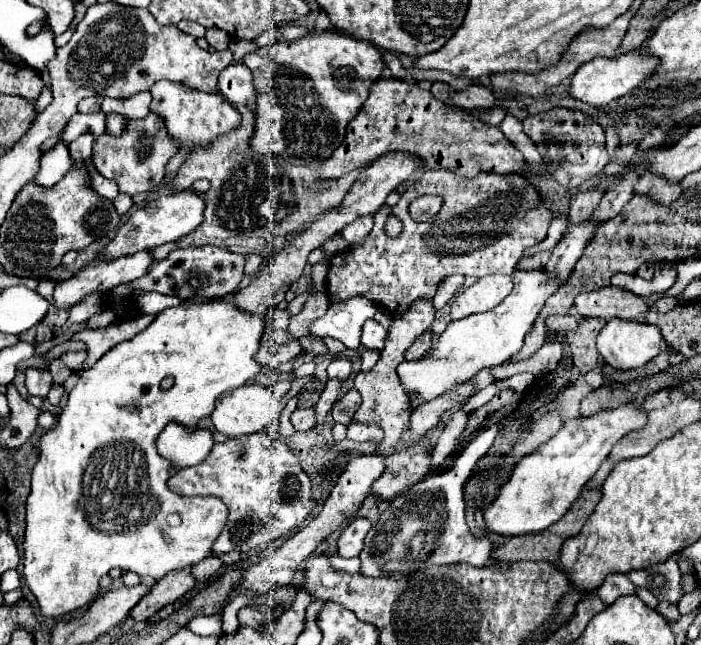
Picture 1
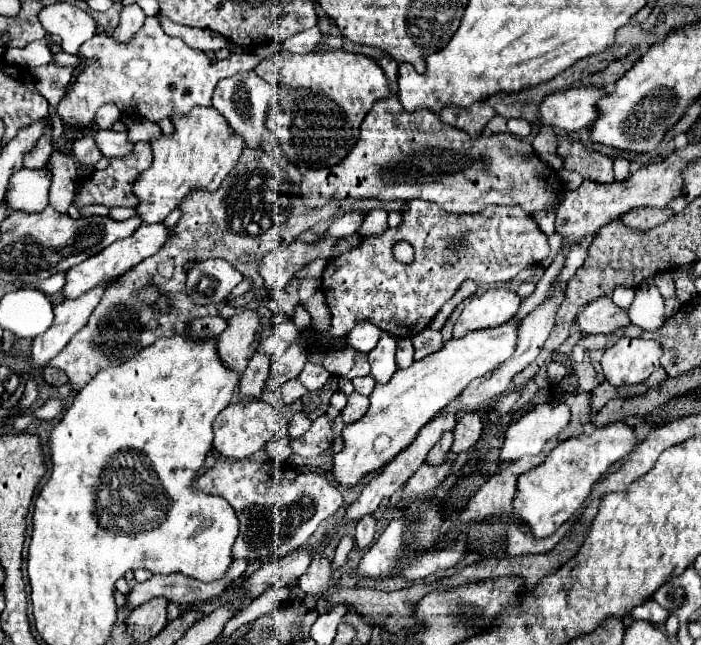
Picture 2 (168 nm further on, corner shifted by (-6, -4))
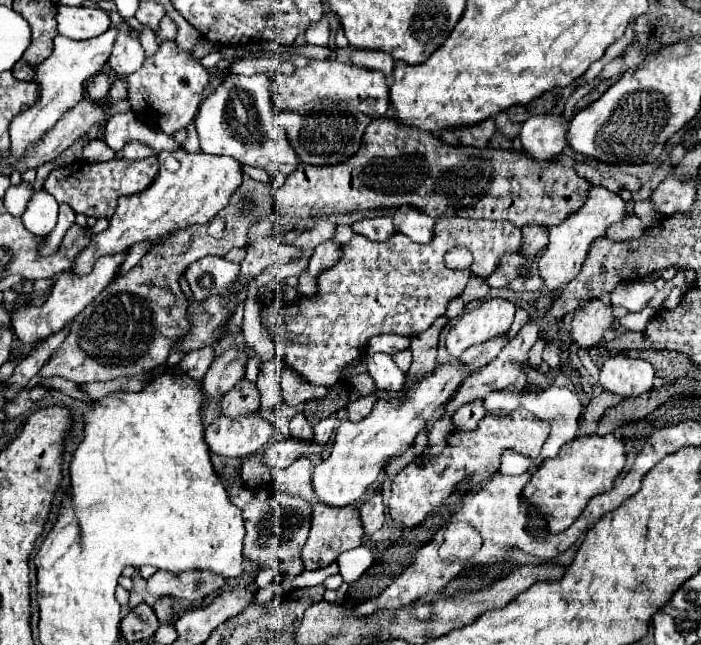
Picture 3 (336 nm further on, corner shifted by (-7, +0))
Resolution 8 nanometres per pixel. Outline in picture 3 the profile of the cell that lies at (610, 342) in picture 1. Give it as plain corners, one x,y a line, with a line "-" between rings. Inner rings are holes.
614,355
608,357
600,369
600,383
604,389
612,393
620,393
624,397
640,395
652,389
656,371
652,363
640,357
628,355

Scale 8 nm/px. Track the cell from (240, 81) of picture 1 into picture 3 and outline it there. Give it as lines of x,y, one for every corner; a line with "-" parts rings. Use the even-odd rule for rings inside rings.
258,73
250,77
248,75
228,75
220,83
220,87
200,105
198,119
196,119
196,131
200,137
200,149
204,153
230,155
244,165
266,169
270,175
278,175
278,173
290,175
298,167
298,157
286,139
284,127
276,125
274,121
274,105
270,99
270,79
266,73

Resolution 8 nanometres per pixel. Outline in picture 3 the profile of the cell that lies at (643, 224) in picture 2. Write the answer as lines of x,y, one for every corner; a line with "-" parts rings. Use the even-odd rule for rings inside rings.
626,215
622,221
608,227
606,237
614,241
626,241
626,239
638,239
644,233
644,225
638,215

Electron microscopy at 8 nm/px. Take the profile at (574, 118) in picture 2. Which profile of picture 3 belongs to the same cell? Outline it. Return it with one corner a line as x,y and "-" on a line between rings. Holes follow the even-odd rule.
534,115
530,117
522,131
520,141
524,145
524,151
538,159
540,163
546,163
562,153
562,149
568,145
566,131
570,121
564,119
564,115

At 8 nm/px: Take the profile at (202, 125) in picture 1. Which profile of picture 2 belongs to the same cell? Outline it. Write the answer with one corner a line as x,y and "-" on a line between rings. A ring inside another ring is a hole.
193,107
187,117
173,119
175,133
151,143
153,165
137,177
133,195
139,199
135,211
141,225
161,223
191,191
217,191
229,171
237,165
243,141
231,135
225,119
213,107

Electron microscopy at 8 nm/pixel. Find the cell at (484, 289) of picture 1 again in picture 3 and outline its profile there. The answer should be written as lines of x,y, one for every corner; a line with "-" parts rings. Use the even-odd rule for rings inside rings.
484,299
472,311
464,313
446,335
446,349
456,359
462,351
510,329
514,303
508,299

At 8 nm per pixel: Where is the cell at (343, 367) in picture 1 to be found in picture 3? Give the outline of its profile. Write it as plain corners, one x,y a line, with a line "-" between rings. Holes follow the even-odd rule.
336,413
330,415
330,417
326,417
326,419
322,419
322,421
314,427
314,439
316,439
316,443
326,443
326,441
334,435
338,423
340,423
340,421
338,421

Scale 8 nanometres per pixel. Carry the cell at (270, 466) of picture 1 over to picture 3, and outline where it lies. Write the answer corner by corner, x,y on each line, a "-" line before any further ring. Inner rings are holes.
246,483
230,485
228,497
236,507
242,509
244,515
244,557
262,567
280,571
282,579
298,577
304,571
300,551
308,539
312,523
312,505
298,495
278,491
274,483
262,483
258,487
250,487

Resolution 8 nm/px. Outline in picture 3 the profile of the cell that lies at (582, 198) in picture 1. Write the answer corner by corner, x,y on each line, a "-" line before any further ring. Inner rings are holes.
508,333
504,335
498,335
494,339
488,339
486,343
480,343
480,345
474,345
470,349
466,349
458,361
462,361
464,365
470,365
472,369
480,369
484,367
494,355
498,355
498,351
508,343

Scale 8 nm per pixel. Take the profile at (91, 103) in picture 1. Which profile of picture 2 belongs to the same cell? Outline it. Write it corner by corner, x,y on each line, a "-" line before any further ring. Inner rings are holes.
103,105
103,107
99,107
99,111
97,111
97,115
95,115
95,125
97,125
99,129
111,129
113,123
115,123
119,117
121,117
121,111
119,111
117,107
113,107
113,105

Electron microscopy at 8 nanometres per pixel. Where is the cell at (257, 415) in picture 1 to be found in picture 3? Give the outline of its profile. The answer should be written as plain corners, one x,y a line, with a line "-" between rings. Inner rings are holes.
258,411
242,415
242,417
220,415
218,419
214,419
206,427
206,443
208,443
210,451
216,453
216,455
222,455
222,457
246,457
246,455
254,455
264,445
268,445
268,441
272,439
272,435
274,435
274,427

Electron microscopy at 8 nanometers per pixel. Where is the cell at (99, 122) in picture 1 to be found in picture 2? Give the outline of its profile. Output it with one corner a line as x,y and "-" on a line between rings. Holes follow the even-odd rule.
99,129
95,133
95,139
97,139
97,147
101,149
101,153
107,157
107,159
121,159
125,155
129,155
129,151
133,151
133,141
129,141
127,133
117,133
113,129

